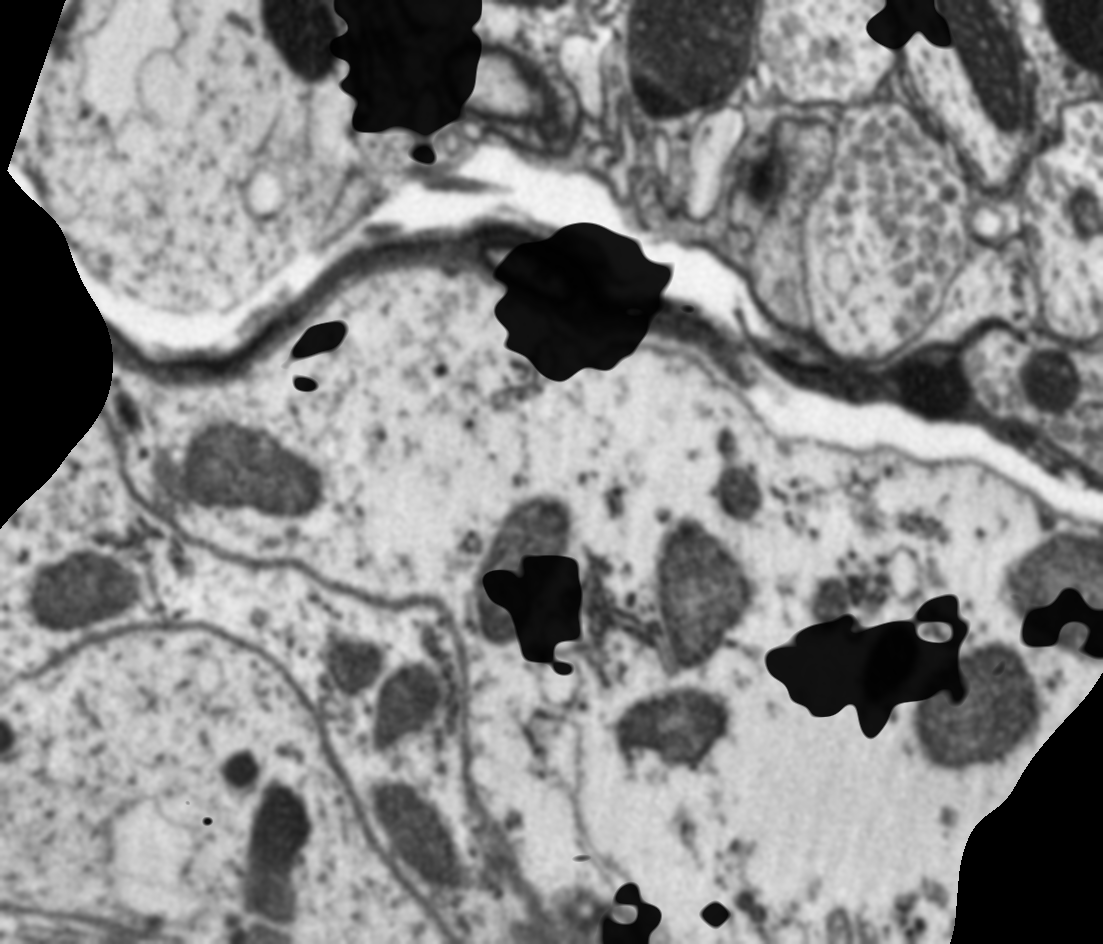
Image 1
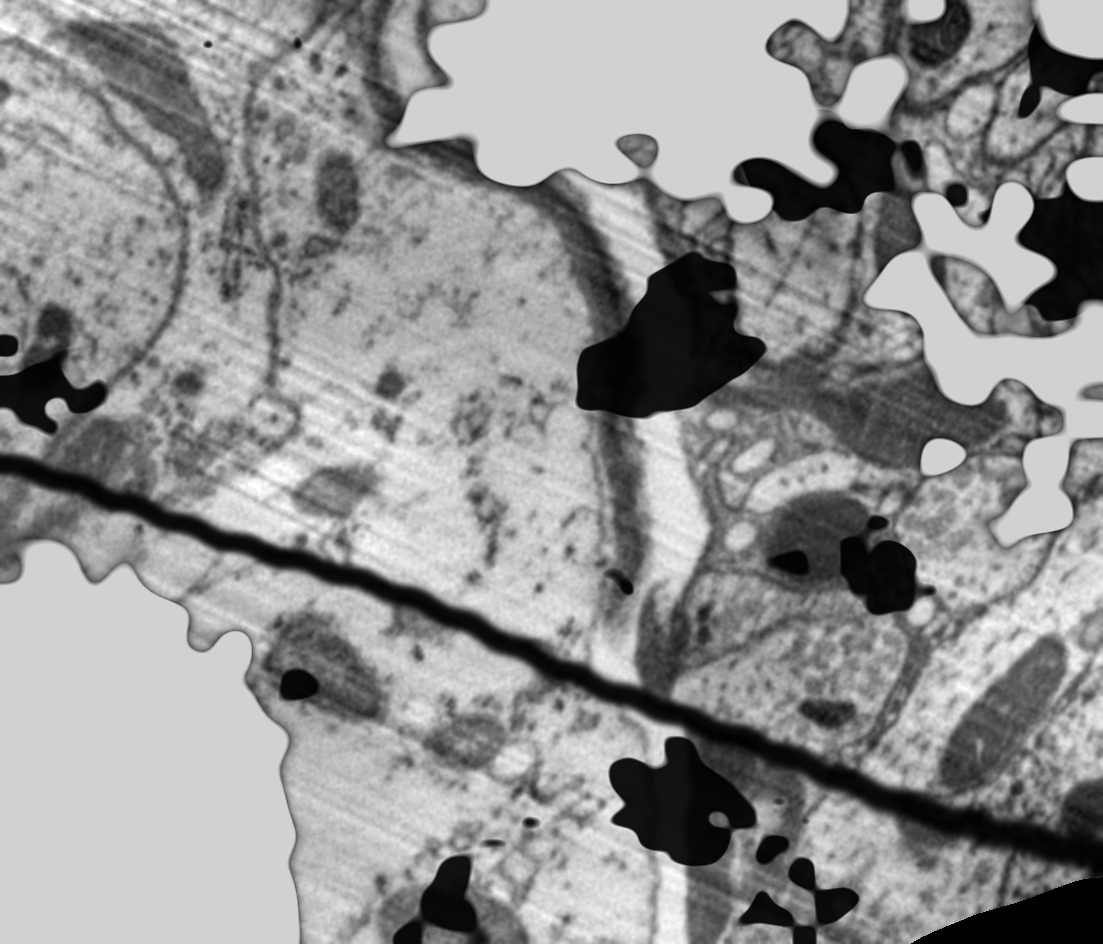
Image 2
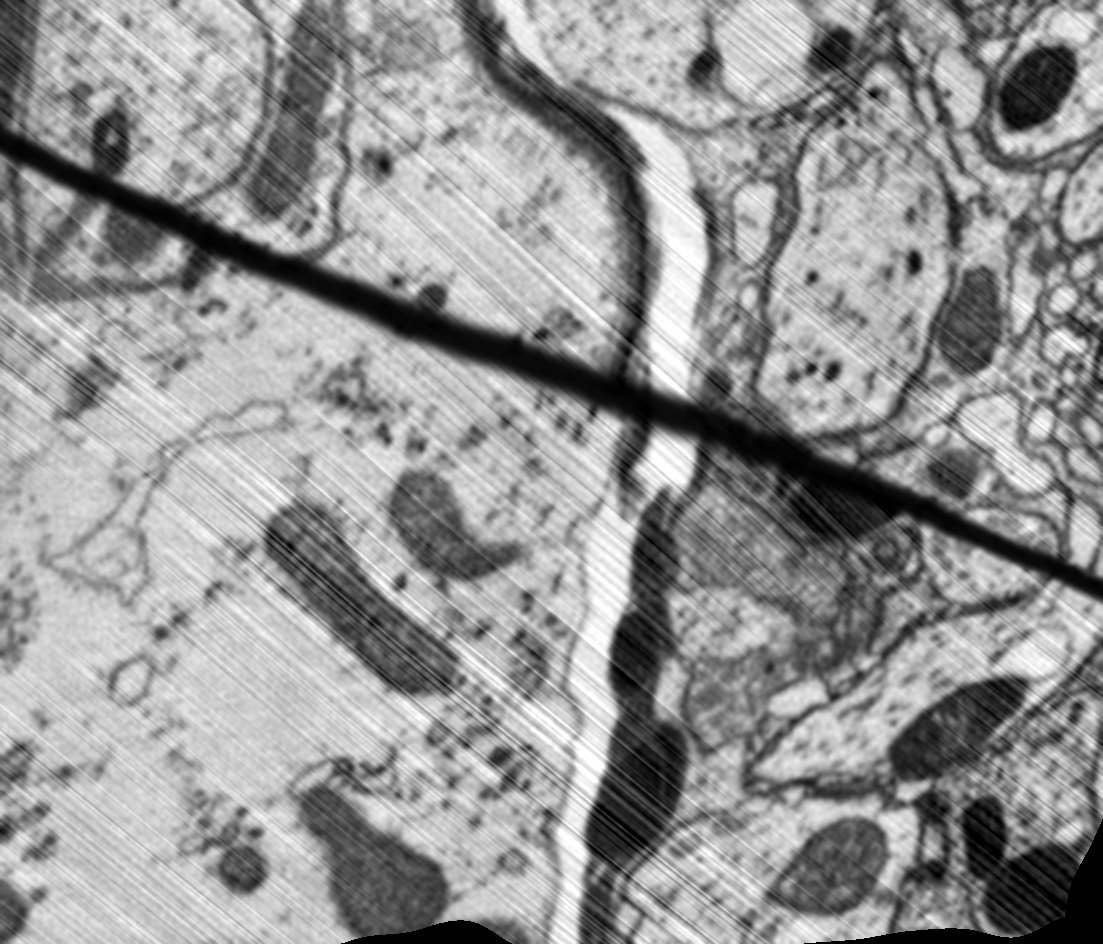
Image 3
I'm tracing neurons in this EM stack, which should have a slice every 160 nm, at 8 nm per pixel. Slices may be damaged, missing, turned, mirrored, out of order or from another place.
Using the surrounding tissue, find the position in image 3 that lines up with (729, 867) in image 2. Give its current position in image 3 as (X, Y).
(668, 846)

